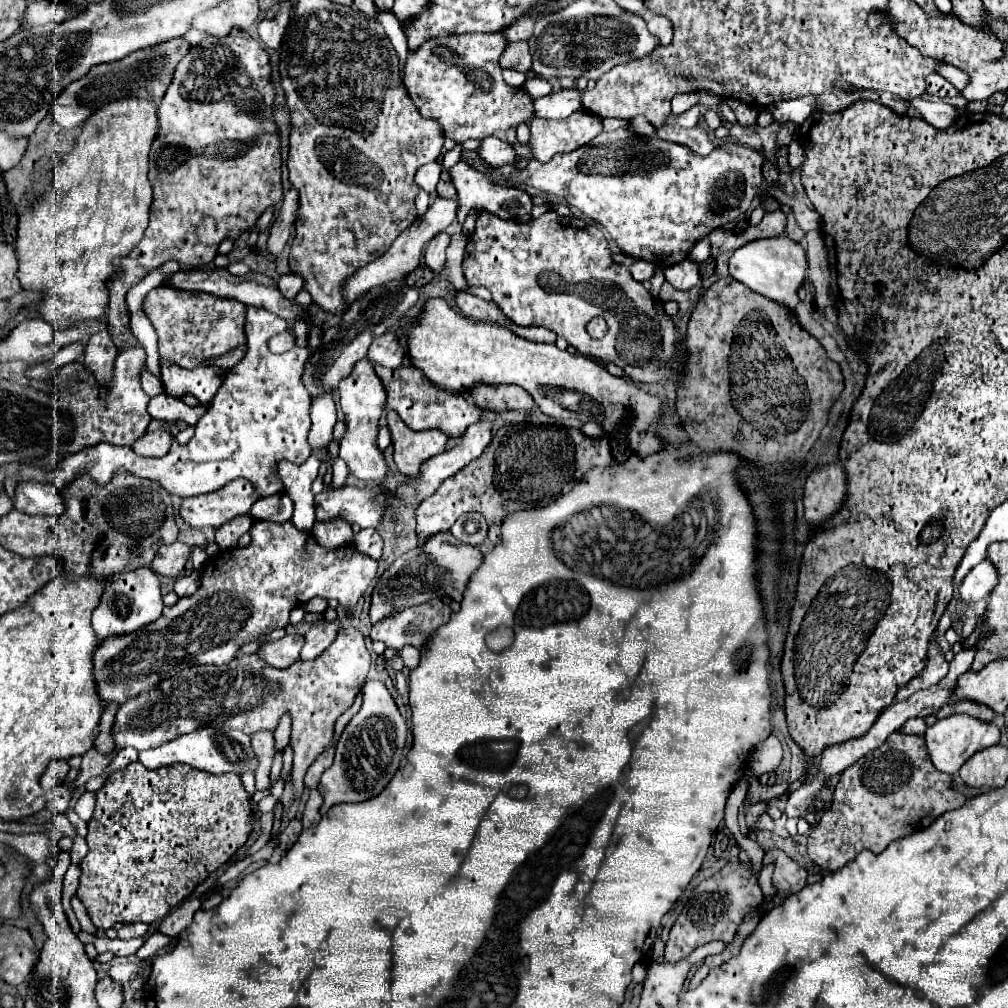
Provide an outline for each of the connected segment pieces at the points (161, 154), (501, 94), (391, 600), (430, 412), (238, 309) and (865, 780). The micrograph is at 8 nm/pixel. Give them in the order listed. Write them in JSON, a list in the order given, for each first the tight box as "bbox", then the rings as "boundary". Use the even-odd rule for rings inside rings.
[{"bbox":[108,31,282,347],"boundary":[[[232,31],[228,35],[232,41],[198,45],[196,57],[184,57],[174,79],[158,107],[160,133],[150,151],[150,181],[154,199],[150,205],[150,223],[144,231],[144,239],[130,251],[130,255],[116,261],[116,273],[108,279],[108,333],[116,347],[138,347],[140,343],[132,337],[128,327],[128,307],[124,301],[126,291],[136,285],[148,271],[158,269],[166,261],[174,259],[186,267],[204,265],[214,261],[218,245],[224,239],[236,241],[244,231],[248,231],[256,219],[268,209],[282,201],[282,181],[280,181],[280,143],[276,125],[272,121],[272,99],[274,89],[270,85],[270,57],[260,43],[248,43],[246,31]],[[226,143],[230,153],[222,155],[196,155],[196,151],[212,151],[212,147]]]},{"bbox":[404,33,534,159],"boundary":[[[464,33],[428,39],[420,49],[408,55],[404,67],[404,85],[420,115],[438,121],[444,139],[456,143],[466,139],[498,137],[510,143],[516,159],[532,155],[530,143],[520,143],[516,127],[532,121],[534,103],[524,87],[510,87],[502,79],[498,57],[506,47],[506,39],[498,33]]]},{"bbox":[370,533,484,623],"boundary":[[[436,533],[432,535],[422,547],[416,547],[402,557],[398,557],[378,579],[374,593],[372,593],[372,605],[370,605],[370,621],[376,623],[384,619],[394,607],[410,607],[426,603],[434,597],[440,599],[452,599],[462,601],[464,591],[470,583],[470,577],[478,571],[480,563],[484,561],[484,553],[474,547],[460,543],[450,533]]]},{"bbox":[374,367,482,437],"boundary":[[[374,367],[376,375],[380,375],[380,381],[384,383],[386,389],[386,403],[384,409],[392,409],[400,415],[400,419],[414,431],[424,431],[424,429],[438,429],[446,433],[448,437],[462,437],[466,427],[472,423],[478,423],[482,419],[482,409],[476,407],[472,401],[468,401],[462,395],[452,395],[452,393],[442,393],[440,389],[432,387],[426,383],[422,373],[414,367]]]},{"bbox":[142,287,246,369],"boundary":[[[156,287],[146,295],[142,311],[146,313],[146,317],[150,319],[158,333],[160,357],[172,359],[174,363],[186,369],[194,369],[204,359],[218,357],[246,343],[244,339],[246,307],[234,299],[222,299],[202,291]]]},{"bbox":[806,733,966,871],"boundary":[[[892,733],[880,747],[876,747],[872,753],[864,755],[856,765],[848,767],[840,775],[840,781],[834,789],[830,809],[822,813],[822,817],[810,831],[808,845],[806,845],[808,857],[822,869],[836,871],[836,869],[844,867],[848,861],[852,861],[864,849],[882,853],[888,847],[888,843],[928,827],[936,817],[940,817],[942,813],[946,813],[950,809],[958,809],[960,805],[964,805],[964,801],[966,801],[964,795],[956,793],[952,789],[952,777],[944,775],[932,767],[922,737]]]}]

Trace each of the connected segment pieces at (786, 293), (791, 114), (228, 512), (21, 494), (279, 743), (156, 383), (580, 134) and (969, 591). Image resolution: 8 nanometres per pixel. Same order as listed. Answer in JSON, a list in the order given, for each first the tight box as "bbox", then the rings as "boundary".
[{"bbox":[730,235,806,311],"boundary":[[[786,235],[750,241],[744,247],[736,249],[730,257],[730,275],[746,287],[750,287],[752,291],[768,299],[780,301],[780,305],[786,305],[794,311],[800,303],[798,289],[806,283],[806,255],[804,249]]]},{"bbox":[764,95,816,125],"boundary":[[[808,95],[802,99],[794,99],[794,101],[780,101],[778,105],[768,105],[764,109],[772,113],[776,125],[784,125],[784,123],[802,125],[814,107],[816,107],[816,97]]]},{"bbox":[180,479,258,529],"boundary":[[[234,479],[220,491],[182,499],[180,517],[194,529],[218,529],[226,521],[248,513],[254,501],[258,501],[258,495],[252,485],[246,479]]]},{"bbox":[14,483,66,515],"boundary":[[[48,483],[16,485],[14,507],[28,515],[62,515],[66,511],[62,493]]]},{"bbox":[274,715,290,751],"boundary":[[[282,715],[276,731],[274,731],[274,739],[276,739],[276,751],[282,751],[286,747],[286,743],[290,741],[290,715]]]},{"bbox":[142,367,162,397],"boundary":[[[144,367],[144,373],[142,373],[142,389],[148,397],[156,397],[162,393],[162,383],[160,379],[156,379],[154,375],[150,375],[150,371]]]},{"bbox":[530,111,602,161],"boundary":[[[576,111],[568,119],[534,119],[530,123],[530,143],[538,161],[550,161],[556,153],[568,153],[590,143],[602,131],[600,117]]]},{"bbox":[958,561,996,603],"boundary":[[[984,561],[972,567],[972,571],[964,577],[964,581],[958,587],[958,595],[966,603],[980,601],[990,595],[994,585],[996,585],[996,569],[992,567],[990,561]]]}]

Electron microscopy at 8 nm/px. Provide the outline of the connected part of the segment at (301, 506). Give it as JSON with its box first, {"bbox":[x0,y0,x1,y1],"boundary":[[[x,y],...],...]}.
{"bbox":[278,449,332,531],"boundary":[[[312,449],[310,457],[302,465],[292,465],[282,461],[278,465],[280,479],[286,487],[286,493],[294,501],[294,515],[292,523],[300,531],[312,531],[314,525],[314,495],[312,495],[312,481],[318,477],[320,467],[330,467],[332,457],[322,449]]]}

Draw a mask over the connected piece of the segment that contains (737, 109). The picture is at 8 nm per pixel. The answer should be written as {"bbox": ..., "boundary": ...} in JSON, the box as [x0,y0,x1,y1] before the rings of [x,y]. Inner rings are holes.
{"bbox":[734,101,758,129],"boundary":[[[734,101],[734,113],[736,113],[736,121],[738,121],[740,127],[744,127],[744,129],[754,129],[756,127],[758,109],[752,107],[750,103]]]}

